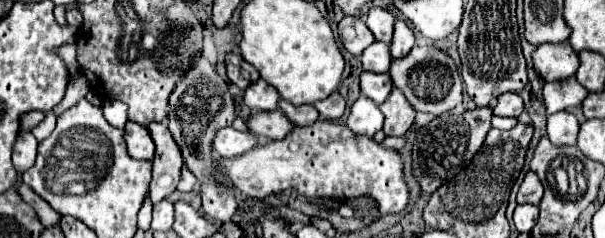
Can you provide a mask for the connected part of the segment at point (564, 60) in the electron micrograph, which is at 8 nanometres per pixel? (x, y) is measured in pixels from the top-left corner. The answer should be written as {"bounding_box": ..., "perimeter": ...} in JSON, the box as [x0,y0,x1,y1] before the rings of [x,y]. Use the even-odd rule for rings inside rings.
{"bounding_box":[532,44,578,82],"perimeter":[[[542,44],[532,54],[534,70],[546,82],[564,80],[576,74],[578,70],[578,54],[570,48],[570,44]]]}

